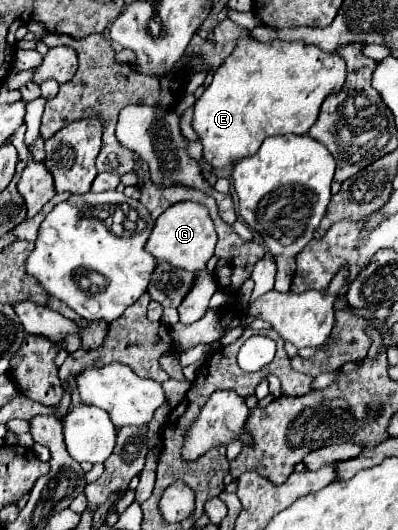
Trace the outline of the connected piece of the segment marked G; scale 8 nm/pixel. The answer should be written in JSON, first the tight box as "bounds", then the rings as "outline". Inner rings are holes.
{"bounds":[145,201,217,271],"outline":[[[179,201],[157,217],[155,229],[153,229],[145,249],[159,261],[169,261],[171,265],[177,265],[181,269],[207,271],[207,261],[213,257],[215,243],[217,243],[217,233],[213,229],[209,211],[199,203]]]}

